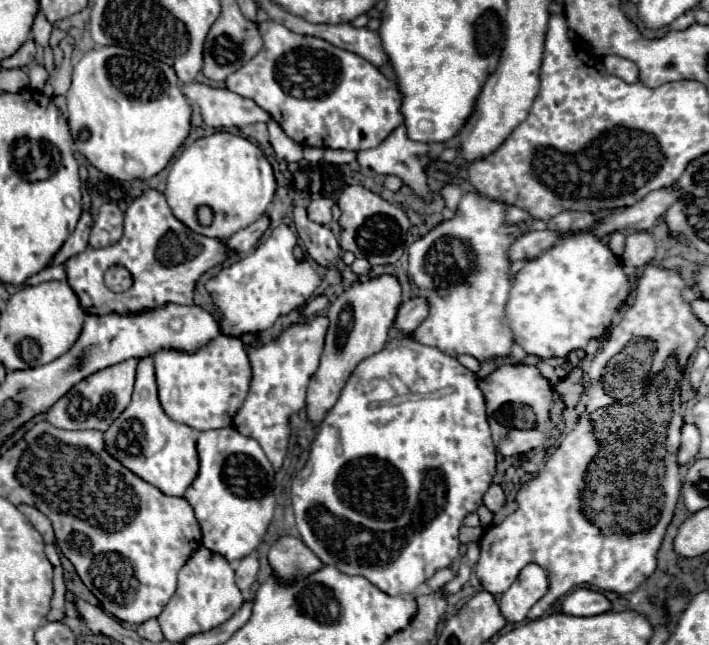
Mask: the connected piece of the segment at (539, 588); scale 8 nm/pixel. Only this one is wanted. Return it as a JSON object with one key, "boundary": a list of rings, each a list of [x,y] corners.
{"boundary":[[[535,563],[521,569],[515,583],[501,595],[499,607],[509,623],[521,623],[527,611],[547,593],[547,571]]]}

